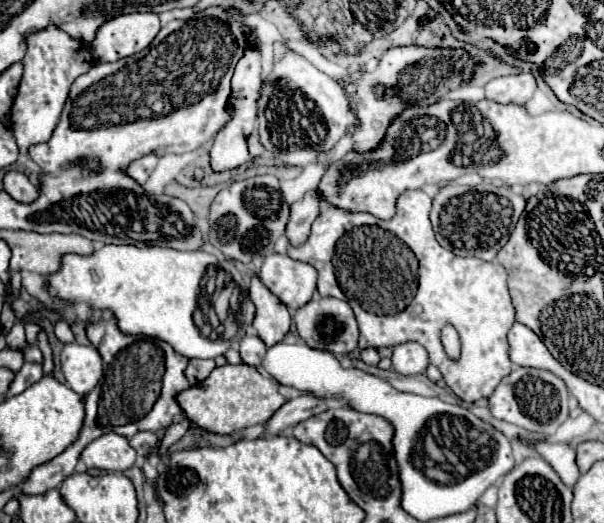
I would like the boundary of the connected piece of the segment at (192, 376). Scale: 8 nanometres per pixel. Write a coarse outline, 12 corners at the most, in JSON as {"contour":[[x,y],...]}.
{"contour":[[189,359],[185,377],[191,385],[203,381],[215,359]]}

